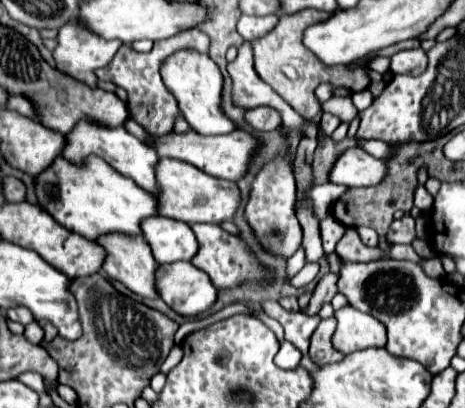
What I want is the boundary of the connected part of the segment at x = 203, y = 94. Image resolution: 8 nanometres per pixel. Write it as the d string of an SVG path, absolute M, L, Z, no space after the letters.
M176 51L164 65L162 65L162 79L164 85L172 91L178 101L178 107L190 127L200 135L224 135L236 129L236 123L224 113L222 109L222 87L224 77L218 65L208 57L196 51Z

